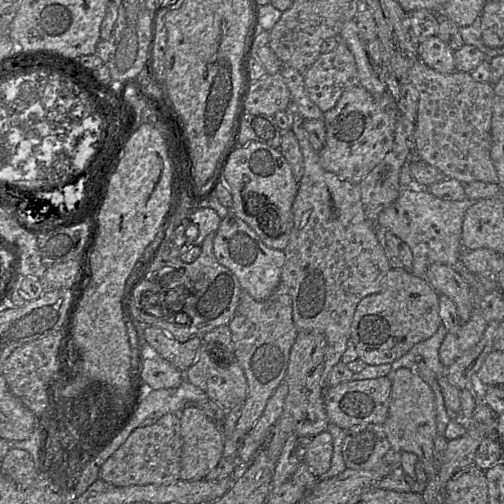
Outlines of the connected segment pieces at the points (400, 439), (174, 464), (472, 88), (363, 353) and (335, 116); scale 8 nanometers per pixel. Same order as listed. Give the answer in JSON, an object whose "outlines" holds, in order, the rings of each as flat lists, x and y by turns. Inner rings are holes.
{"outlines":[[[407,368,396,371,392,379,388,416,383,424,391,449,412,452,422,461,427,478,437,473,434,459,434,441,437,434,435,394,416,373]],[[167,413,154,424,138,427,101,466,99,479,116,487,170,483,179,479,182,435,179,414]],[[396,50,390,61,390,70,399,82,410,82,419,93,414,152,416,158,435,166,446,178,467,184,474,181,498,183,497,172,491,160,491,121,494,89,490,82,477,82,471,73,454,71,442,74,428,67,418,56]],[[390,270,378,290,364,297,356,307,350,330,358,359,366,365,392,363,407,354,410,349,430,338,442,324,439,316,439,296,426,279,403,270]],[[361,85,343,92,336,106,324,113,326,140,319,152,322,167,340,179,359,184,392,150,398,121,392,95,372,94]]]}

